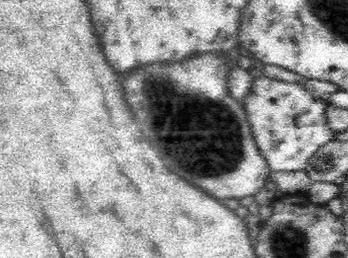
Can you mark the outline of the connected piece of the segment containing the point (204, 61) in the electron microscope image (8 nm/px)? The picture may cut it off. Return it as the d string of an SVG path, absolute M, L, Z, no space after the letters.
M223 52L197 54L181 64L137 70L123 82L135 120L151 146L159 150L167 168L222 202L255 195L270 176L268 162L256 145L243 103L228 92L231 67L225 65L227 59Z

